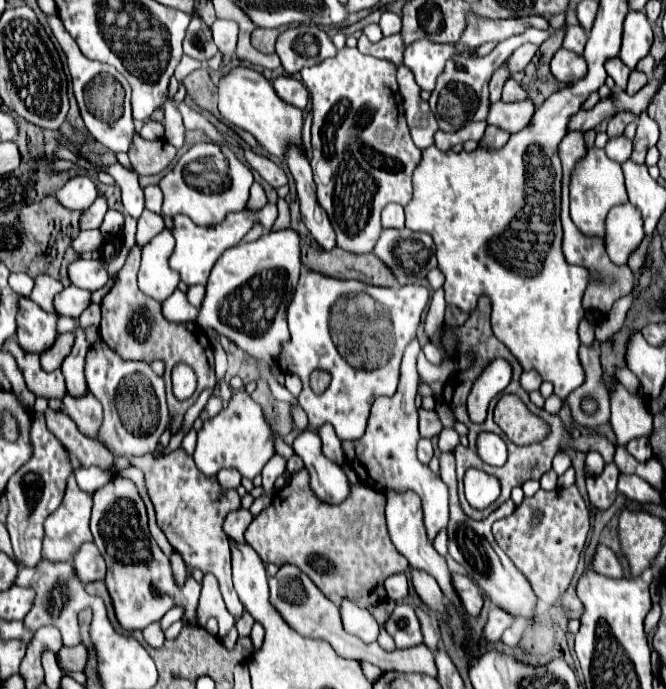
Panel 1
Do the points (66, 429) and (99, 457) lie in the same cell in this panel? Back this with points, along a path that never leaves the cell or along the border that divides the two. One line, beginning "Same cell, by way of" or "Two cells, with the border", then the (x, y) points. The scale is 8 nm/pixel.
Same cell, by way of (83, 440)

